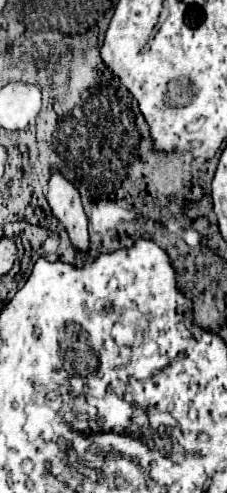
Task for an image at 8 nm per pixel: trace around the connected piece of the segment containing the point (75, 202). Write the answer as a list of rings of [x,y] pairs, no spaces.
[[[53,172],[47,182],[47,202],[53,210],[53,216],[67,228],[71,242],[77,250],[87,252],[89,234],[87,234],[87,216],[81,204],[81,196],[73,182],[67,180],[61,172]]]

